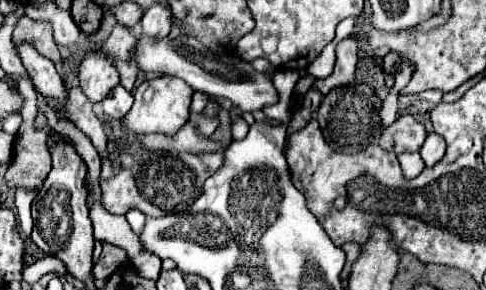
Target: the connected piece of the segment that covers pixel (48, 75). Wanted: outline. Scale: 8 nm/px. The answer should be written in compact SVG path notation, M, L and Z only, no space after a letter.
M22 41L16 43L16 53L24 65L24 69L28 71L36 91L40 91L46 99L58 99L62 103L66 103L68 93L64 91L64 83L62 77L58 75L54 63L50 59L46 59L44 55L40 55L32 43Z

